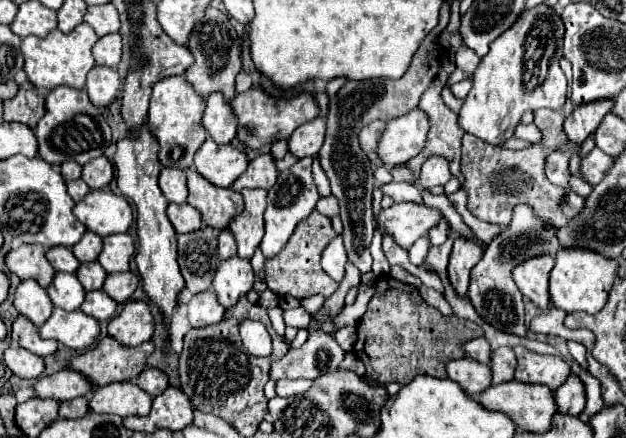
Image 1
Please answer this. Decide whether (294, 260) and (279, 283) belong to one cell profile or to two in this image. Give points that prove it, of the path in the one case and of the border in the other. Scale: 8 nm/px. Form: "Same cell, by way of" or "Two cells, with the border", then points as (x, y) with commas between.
Same cell, by way of (289, 272)

